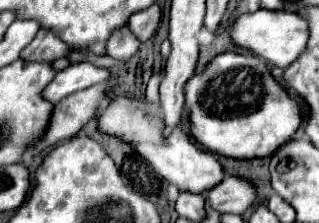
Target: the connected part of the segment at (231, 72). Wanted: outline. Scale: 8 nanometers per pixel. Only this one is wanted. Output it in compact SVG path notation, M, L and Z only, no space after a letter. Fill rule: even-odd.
M224 52L186 82L186 112L192 138L212 154L248 160L270 156L300 126L300 108L272 78L262 58Z

